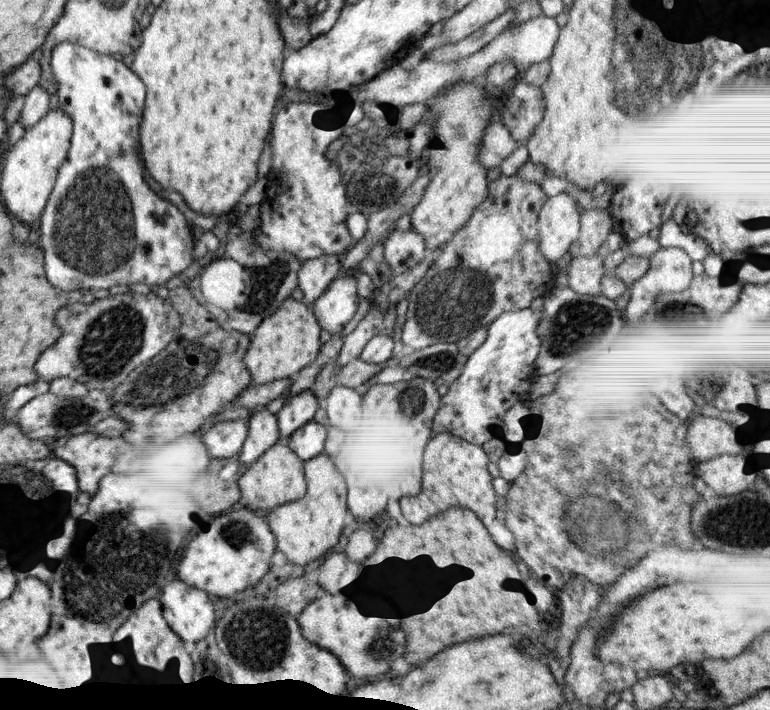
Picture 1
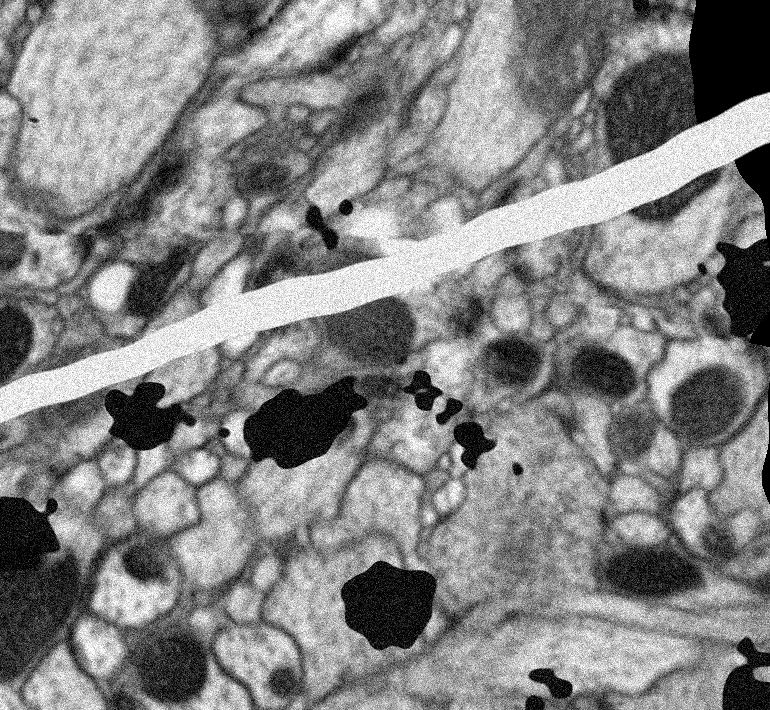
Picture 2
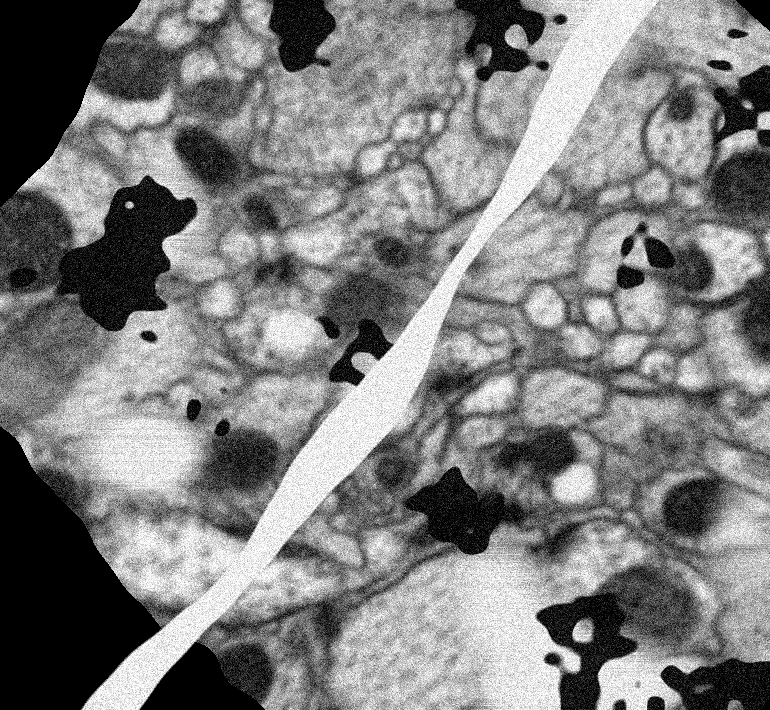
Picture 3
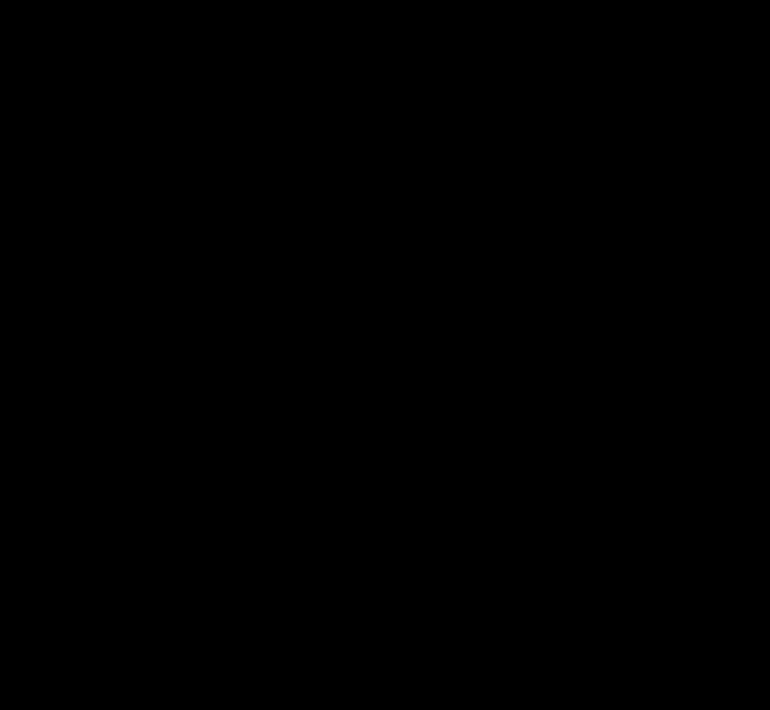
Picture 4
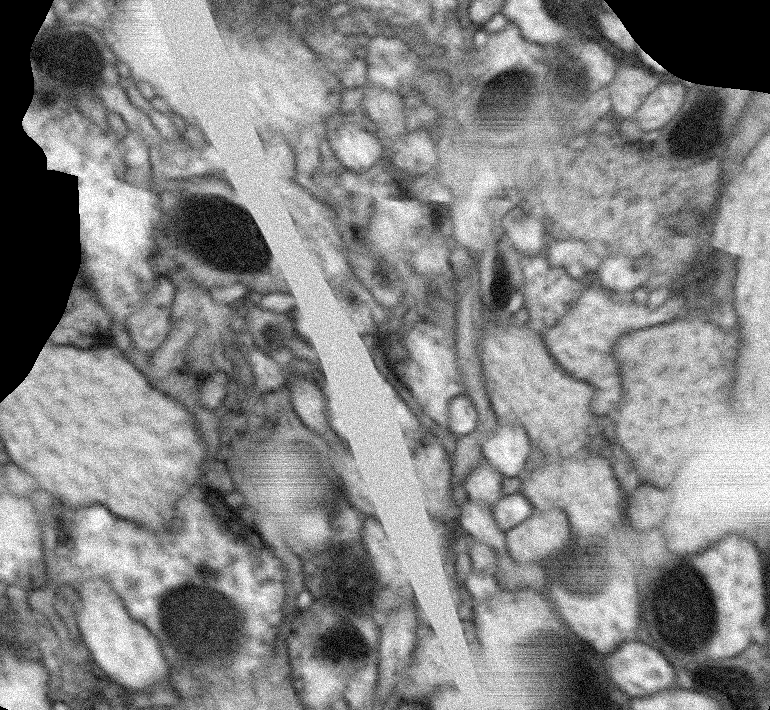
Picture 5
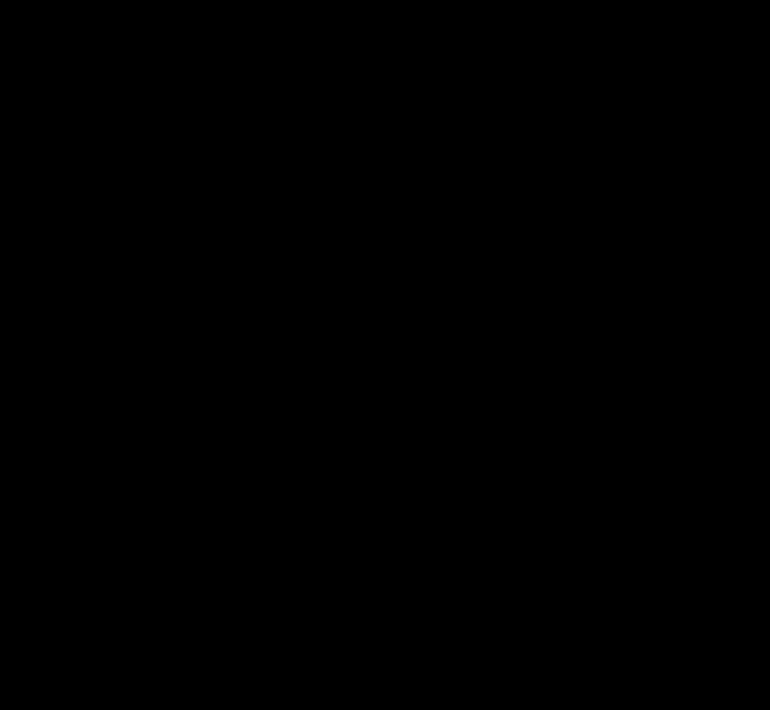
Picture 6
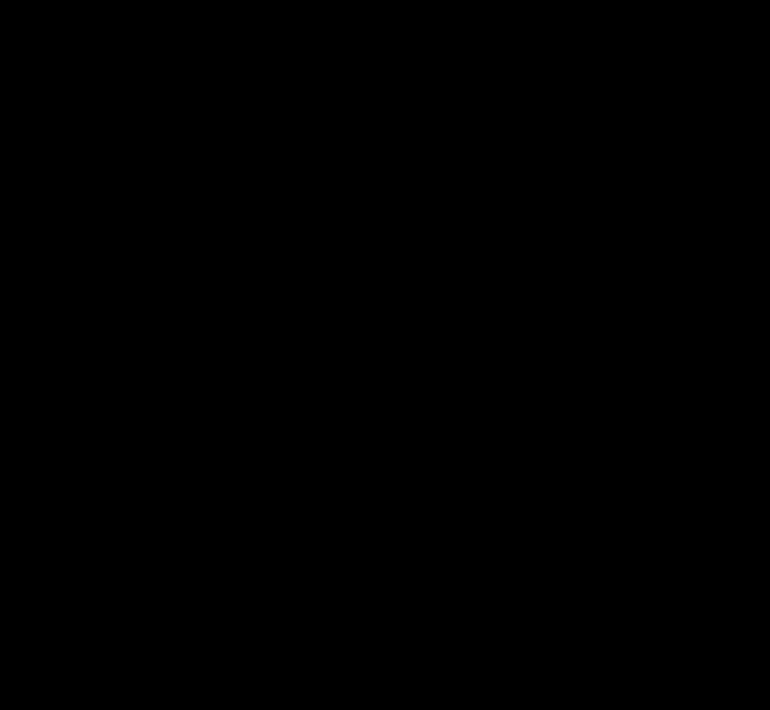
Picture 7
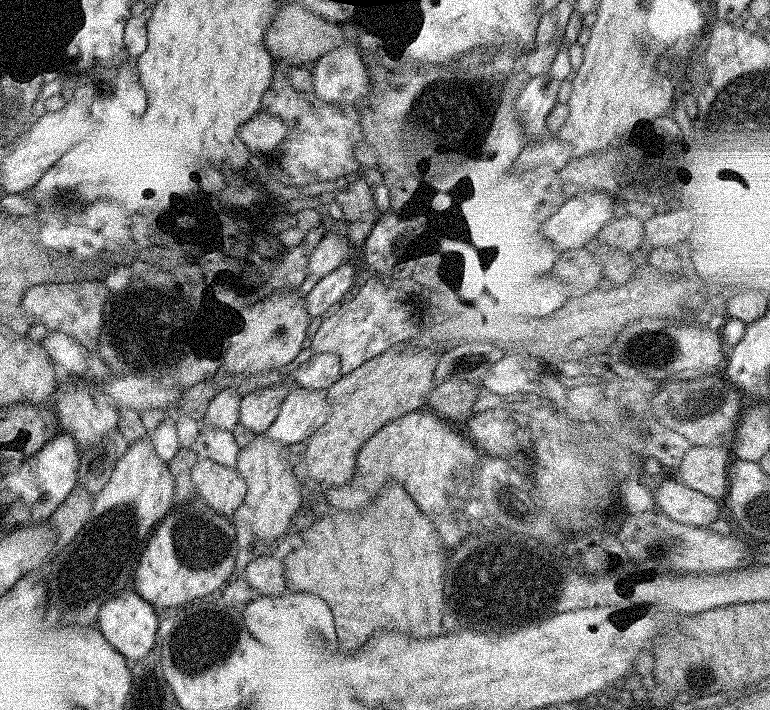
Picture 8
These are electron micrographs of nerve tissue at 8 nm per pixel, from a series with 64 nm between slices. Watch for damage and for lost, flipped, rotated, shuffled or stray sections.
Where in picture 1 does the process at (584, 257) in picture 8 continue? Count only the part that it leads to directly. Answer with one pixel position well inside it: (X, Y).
(586, 275)

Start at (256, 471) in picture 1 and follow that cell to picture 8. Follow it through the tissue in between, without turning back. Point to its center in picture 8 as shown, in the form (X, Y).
(225, 489)

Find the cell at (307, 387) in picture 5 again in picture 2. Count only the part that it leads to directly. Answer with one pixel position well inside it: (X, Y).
(214, 255)

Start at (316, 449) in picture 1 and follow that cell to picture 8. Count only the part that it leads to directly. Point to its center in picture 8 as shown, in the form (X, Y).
(209, 442)

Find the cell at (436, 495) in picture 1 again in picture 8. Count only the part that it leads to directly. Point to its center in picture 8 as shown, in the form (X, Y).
(410, 445)

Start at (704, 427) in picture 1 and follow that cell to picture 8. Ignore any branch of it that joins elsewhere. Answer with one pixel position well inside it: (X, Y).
(704, 470)

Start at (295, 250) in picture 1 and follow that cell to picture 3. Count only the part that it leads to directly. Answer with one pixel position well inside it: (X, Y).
(385, 546)

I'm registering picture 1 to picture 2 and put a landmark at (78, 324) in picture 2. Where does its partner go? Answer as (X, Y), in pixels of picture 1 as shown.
(193, 318)

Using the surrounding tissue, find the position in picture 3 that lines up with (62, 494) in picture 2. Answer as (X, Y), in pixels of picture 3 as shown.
(722, 377)

